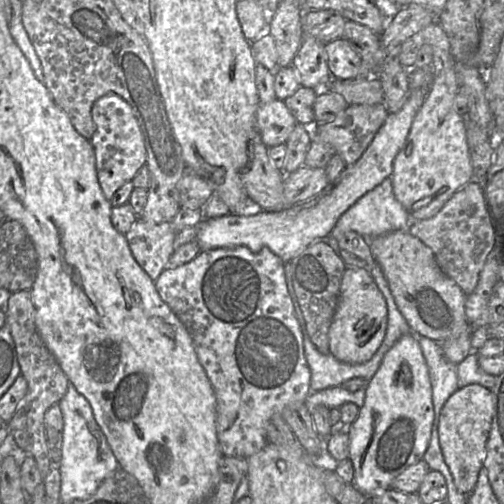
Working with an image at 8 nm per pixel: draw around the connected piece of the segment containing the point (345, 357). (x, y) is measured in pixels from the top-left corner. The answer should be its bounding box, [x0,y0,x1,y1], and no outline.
[329,267,387,364]

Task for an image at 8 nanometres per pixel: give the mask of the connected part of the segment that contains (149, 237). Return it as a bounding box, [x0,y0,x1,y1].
[125,217,176,281]

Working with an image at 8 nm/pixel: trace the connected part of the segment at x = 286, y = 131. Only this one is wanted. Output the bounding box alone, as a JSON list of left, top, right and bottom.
[255,98,296,148]

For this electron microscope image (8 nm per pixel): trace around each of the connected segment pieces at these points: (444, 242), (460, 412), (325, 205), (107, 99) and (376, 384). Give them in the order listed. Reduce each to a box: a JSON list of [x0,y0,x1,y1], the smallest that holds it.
[[408,182,496,296],[438,384,493,496],[195,88,429,263],[91,93,147,200],[346,334,434,496]]

